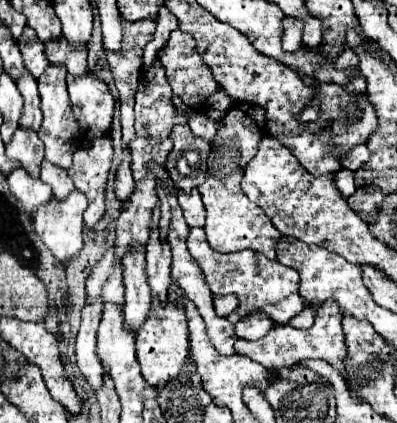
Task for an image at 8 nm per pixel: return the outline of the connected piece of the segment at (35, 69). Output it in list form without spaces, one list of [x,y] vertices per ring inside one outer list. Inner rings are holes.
[[[26,26],[22,36],[18,38],[18,48],[22,52],[22,58],[24,58],[24,66],[26,70],[34,76],[34,78],[40,78],[40,74],[46,70],[46,66],[50,64],[46,54],[44,54],[44,44],[36,38],[36,32]]]

